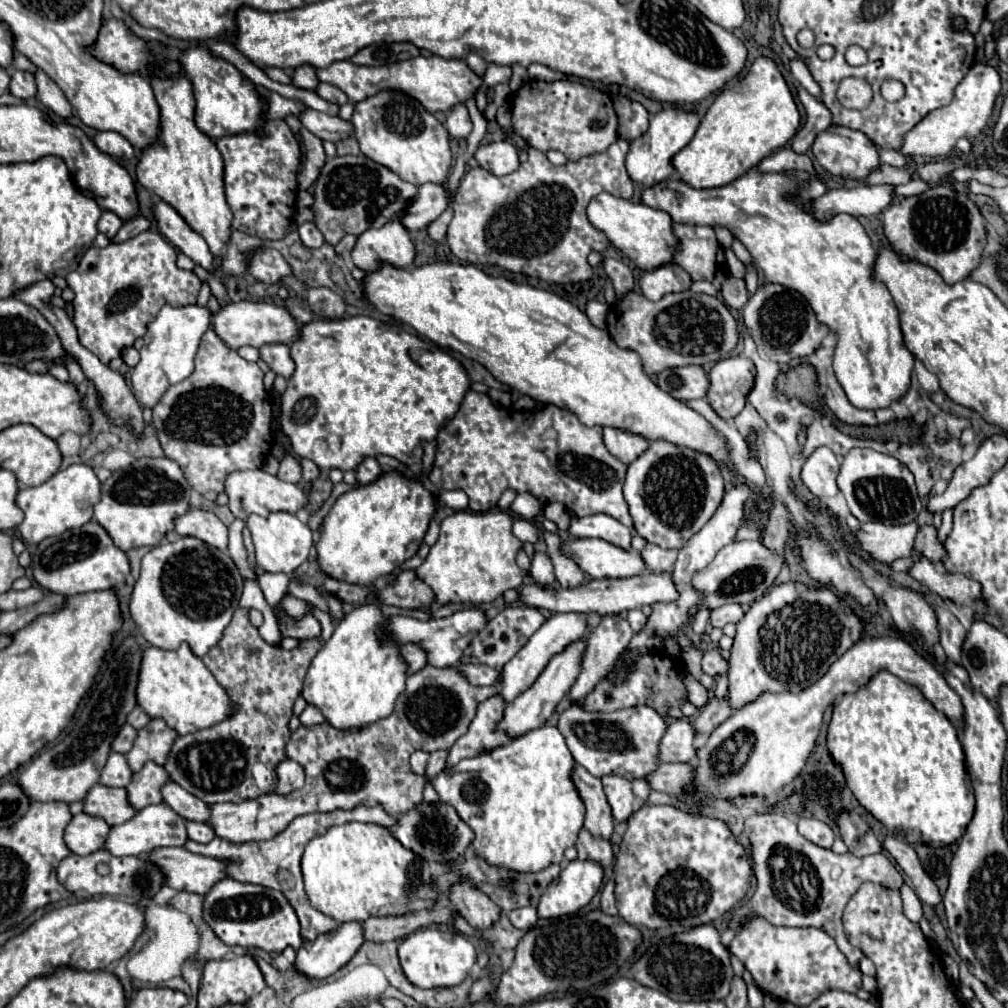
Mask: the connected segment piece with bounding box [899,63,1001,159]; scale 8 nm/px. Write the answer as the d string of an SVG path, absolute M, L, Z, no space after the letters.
M975 63L969 69L969 73L963 77L963 81L957 85L953 101L945 107L931 111L909 133L905 133L899 153L905 157L915 157L915 159L945 157L947 153L951 153L955 149L957 139L967 137L967 135L977 137L985 129L987 119L991 117L993 103L995 103L995 97L999 95L999 89L1001 89L1001 81L999 81L997 69L993 69L991 65Z

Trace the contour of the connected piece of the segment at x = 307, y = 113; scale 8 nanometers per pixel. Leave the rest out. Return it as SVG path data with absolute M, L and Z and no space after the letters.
M309 107L299 113L299 119L301 119L303 127L309 129L319 139L339 141L339 139L345 139L347 135L353 133L349 121L343 121L339 117L331 117L327 113L321 113L321 111L315 111Z

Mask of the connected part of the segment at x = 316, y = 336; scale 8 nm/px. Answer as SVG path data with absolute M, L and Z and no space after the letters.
M357 315L357 317L349 317L349 319L335 319L335 321L325 321L325 319L319 319L319 321L311 321L307 325L303 325L301 329L301 339L295 341L291 345L291 357L297 365L293 377L289 379L287 383L287 391L283 393L281 397L281 429L285 431L285 435L291 439L291 447L293 447L293 453L297 457L303 457L303 459L311 459L313 463L317 463L321 469L341 469L341 471L349 471L349 469L355 469L365 457L375 457L375 455L391 455L395 457L397 461L405 463L407 467L411 469L419 469L421 465L421 457L423 457L423 451L421 451L421 443L425 441L431 441L437 437L439 429L445 427L453 415L457 413L465 393L471 389L471 381L469 381L469 375L465 371L465 367L453 357L449 355L447 351L439 349L437 345L433 345L431 341L425 341L421 339L419 335L407 331L405 327L401 325L391 325L391 323L383 323L379 319L373 319L373 317L365 317L365 315Z

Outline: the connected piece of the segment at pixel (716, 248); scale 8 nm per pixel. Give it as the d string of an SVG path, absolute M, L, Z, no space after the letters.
M673 225L673 233L679 239L675 247L673 261L683 267L693 281L711 281L719 291L721 299L721 283L727 277L727 263L723 247L715 237L711 227L693 227L693 225Z

